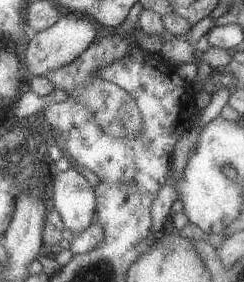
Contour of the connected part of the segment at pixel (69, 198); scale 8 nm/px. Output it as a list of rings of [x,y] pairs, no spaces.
[[[74,166],[66,171],[54,172],[52,200],[65,224],[67,236],[82,234],[96,222],[95,189]]]

